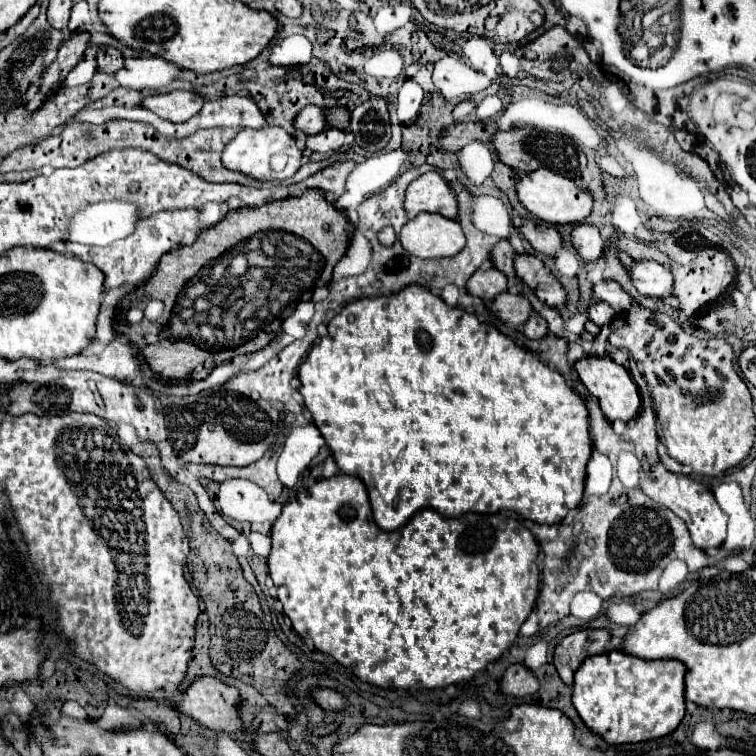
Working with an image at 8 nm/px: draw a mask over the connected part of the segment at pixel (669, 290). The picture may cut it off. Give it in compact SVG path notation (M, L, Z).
M639 260L629 272L635 288L645 296L669 298L673 296L673 274L659 262Z

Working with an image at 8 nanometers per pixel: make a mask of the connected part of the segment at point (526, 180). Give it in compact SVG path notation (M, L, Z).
M547 168L535 170L531 174L525 174L519 178L517 182L517 194L521 204L539 220L543 220L545 224L581 224L585 222L585 218L591 214L593 210L593 196L583 190L581 186L577 186L577 182L555 174Z

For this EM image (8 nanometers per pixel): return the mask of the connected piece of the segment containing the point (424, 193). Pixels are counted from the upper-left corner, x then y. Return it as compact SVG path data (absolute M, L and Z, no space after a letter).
M427 172L409 184L405 210L409 220L421 212L437 212L445 218L457 218L459 200L439 172Z

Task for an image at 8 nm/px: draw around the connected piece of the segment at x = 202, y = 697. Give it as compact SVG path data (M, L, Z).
M197 676L181 694L181 700L175 702L175 708L209 730L241 736L241 720L235 710L237 702L237 688L223 684L213 676Z

